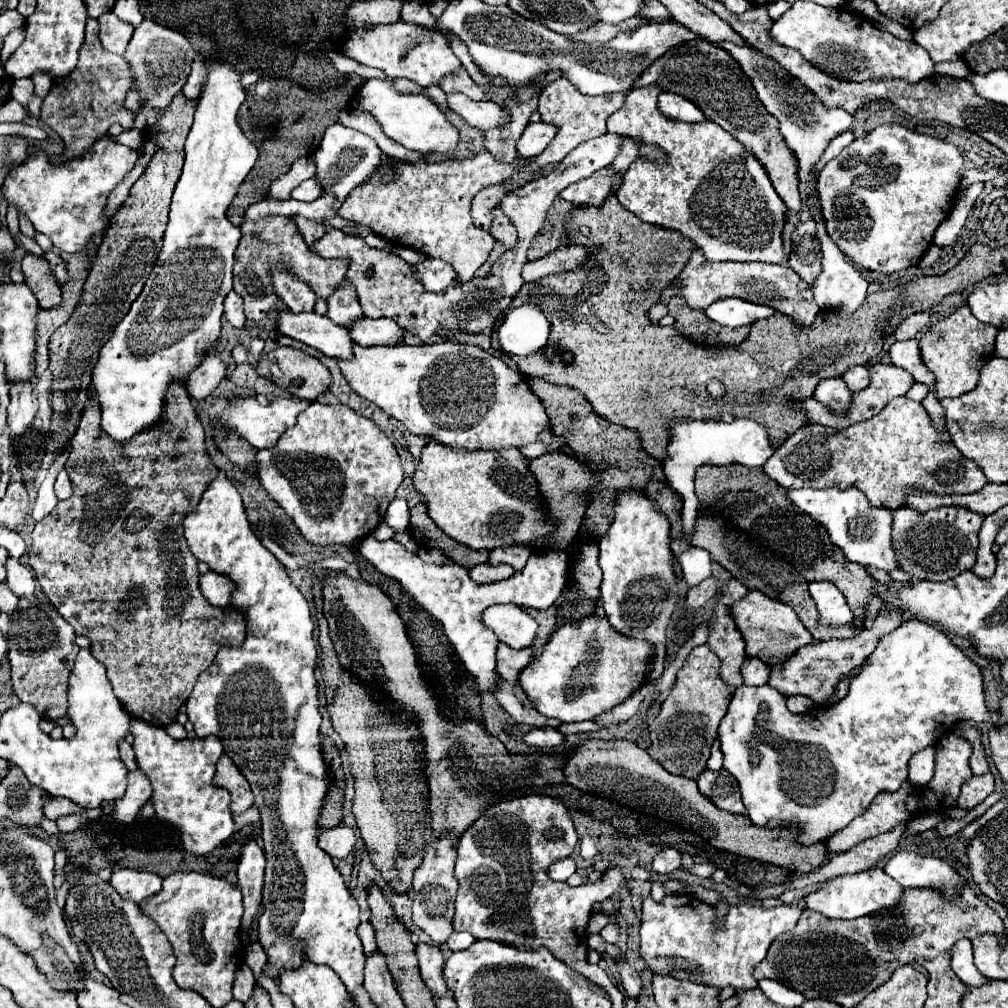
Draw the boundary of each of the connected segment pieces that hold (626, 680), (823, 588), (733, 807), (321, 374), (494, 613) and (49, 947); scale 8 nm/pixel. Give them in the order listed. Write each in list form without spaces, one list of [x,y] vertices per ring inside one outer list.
[[[588,615],[580,621],[566,621],[548,637],[542,653],[532,659],[532,663],[520,673],[520,685],[532,701],[534,709],[550,719],[560,719],[562,723],[580,723],[594,719],[618,703],[634,695],[648,677],[648,665],[652,659],[654,645],[646,639],[636,639],[616,631],[606,615]]]
[[[828,581],[810,583],[810,595],[818,609],[818,623],[822,627],[846,627],[858,621],[858,617],[852,613],[850,605],[846,603],[846,597],[838,591],[836,585]]]
[[[702,771],[696,779],[698,789],[704,797],[708,797],[718,809],[728,811],[728,813],[744,813],[744,805],[740,799],[740,789],[738,789],[738,781],[726,771]]]
[[[282,347],[260,357],[258,373],[292,395],[308,401],[326,393],[332,383],[330,371],[318,359],[294,347]]]
[[[490,605],[482,611],[480,621],[512,649],[530,647],[538,629],[538,623],[518,605]]]
[[[44,937],[44,949],[40,949],[40,953],[32,953],[32,959],[36,961],[38,969],[48,977],[48,981],[56,985],[56,989],[84,989],[84,977],[80,977],[64,949],[52,945],[48,937]]]

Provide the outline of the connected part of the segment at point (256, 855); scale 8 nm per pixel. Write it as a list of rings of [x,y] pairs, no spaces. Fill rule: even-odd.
[[[248,837],[242,845],[242,855],[238,863],[238,887],[242,891],[244,913],[241,929],[248,931],[254,915],[258,913],[258,905],[262,901],[262,885],[264,885],[264,851],[258,845],[256,837]]]

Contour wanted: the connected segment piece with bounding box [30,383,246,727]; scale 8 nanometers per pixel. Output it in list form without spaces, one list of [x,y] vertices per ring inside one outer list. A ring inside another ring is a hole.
[[[172,385],[164,415],[160,429],[138,433],[132,441],[116,445],[98,427],[96,401],[92,401],[82,413],[66,461],[74,493],[36,523],[30,547],[30,567],[44,595],[74,627],[76,635],[90,639],[90,651],[106,665],[118,701],[130,715],[158,727],[176,719],[180,705],[198,675],[210,667],[218,647],[240,645],[246,635],[244,617],[236,609],[214,607],[204,601],[198,585],[198,561],[184,539],[184,519],[198,505],[204,487],[216,477],[216,467],[204,447],[204,427],[196,419],[194,405],[182,385]]]

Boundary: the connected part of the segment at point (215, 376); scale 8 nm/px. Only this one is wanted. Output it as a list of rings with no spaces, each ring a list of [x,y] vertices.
[[[210,351],[202,365],[190,375],[188,379],[188,393],[194,399],[204,399],[208,397],[222,381],[226,375],[226,363],[222,361],[222,357],[214,351]]]

